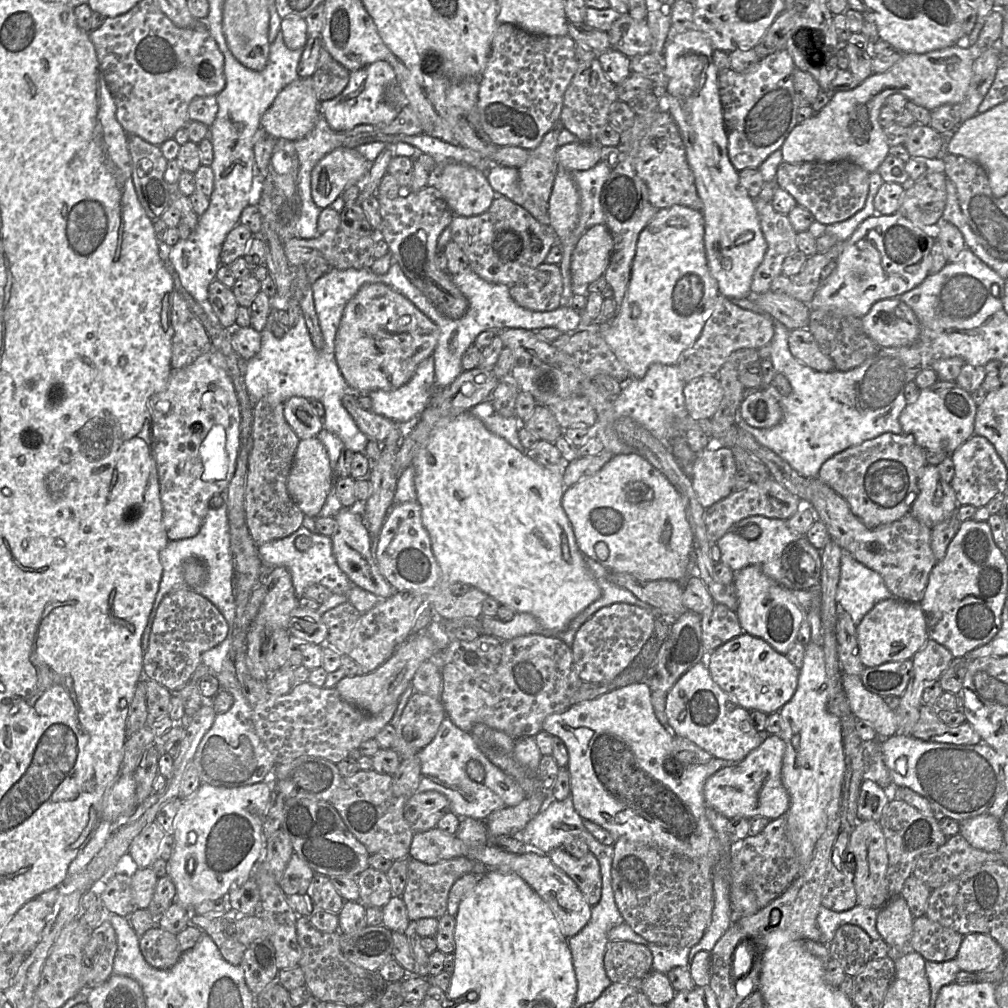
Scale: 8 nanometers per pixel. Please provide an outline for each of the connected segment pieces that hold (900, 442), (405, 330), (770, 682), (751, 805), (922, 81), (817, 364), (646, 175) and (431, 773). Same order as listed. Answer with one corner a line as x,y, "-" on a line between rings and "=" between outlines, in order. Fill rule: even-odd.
887,432
833,455
822,464
817,477
846,500
852,513
867,528
875,529
899,520
910,512
918,495
919,477
927,464
925,454
913,436
=
382,283
363,285
345,305
335,337
335,358
347,385
359,394
391,391
406,384
417,366
433,354
439,328
409,299
=
745,632
706,652
702,661
713,681
748,711
778,712
797,688
799,669
767,642
=
774,734
768,735
737,764
716,771
704,783
703,794
707,807
728,819
736,816
763,816
773,820
785,816
790,799
781,779
784,751
785,743
782,738
=
964,42
923,54
903,53
901,59
888,71
872,73
852,90
832,93
829,103
821,111
815,113
803,123
798,123
781,146
783,161
789,164
850,161
865,169
869,174
878,171
880,165
889,155
891,147
887,143
884,128
879,123
880,111
885,105
886,99
892,94
900,93
908,101
912,101
929,111
945,104
960,104
965,99
970,86
973,64
976,58
974,49
=
808,328
791,330
788,346
794,358
813,370
829,372
834,369
833,360
822,352
=
664,108
658,112
658,116
639,143
635,169
646,184
649,201
654,207
662,209
681,205
703,211
703,203
696,191
694,175
687,162
679,129
=
445,716
433,740
418,753
421,763
417,792
437,791
450,802
450,811
460,818
485,821
495,810
516,806
527,796
523,789
481,752
471,734
458,728
-
469,760
479,761
485,770
482,783
473,781
466,772

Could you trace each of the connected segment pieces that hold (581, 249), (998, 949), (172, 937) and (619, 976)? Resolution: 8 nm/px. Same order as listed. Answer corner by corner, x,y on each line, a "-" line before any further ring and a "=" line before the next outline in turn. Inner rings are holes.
605,224
588,229
578,240
571,259
572,288
587,293
587,286
604,276
613,252
613,238
=
973,932
964,935
956,960
960,970
980,972
1002,966
1007,953
991,936
=
157,924
139,937
139,948
146,962
157,969
172,967
182,954
176,935
=
609,941
603,963
606,975
612,983
638,988
652,971
652,954
646,946
641,944

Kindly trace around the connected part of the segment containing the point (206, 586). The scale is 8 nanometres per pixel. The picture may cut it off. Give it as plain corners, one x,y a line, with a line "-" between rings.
226,504
219,508
210,508
204,518
199,532
191,538
168,542
167,546
160,553
162,564
162,578
153,603
151,613
142,636
142,651
145,654
146,645
149,646
149,634
162,599
173,590
189,588
184,580
183,564
189,558
196,558
204,562
207,569
206,582
193,589
213,603
225,617
231,632
234,631
236,605
233,587
233,564
230,550
230,532
228,522
228,510

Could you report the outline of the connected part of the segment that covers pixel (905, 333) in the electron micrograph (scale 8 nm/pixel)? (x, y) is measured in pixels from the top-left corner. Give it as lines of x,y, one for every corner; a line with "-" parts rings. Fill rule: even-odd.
899,298
877,301
862,318
865,332
881,348
909,346
919,337
919,321

